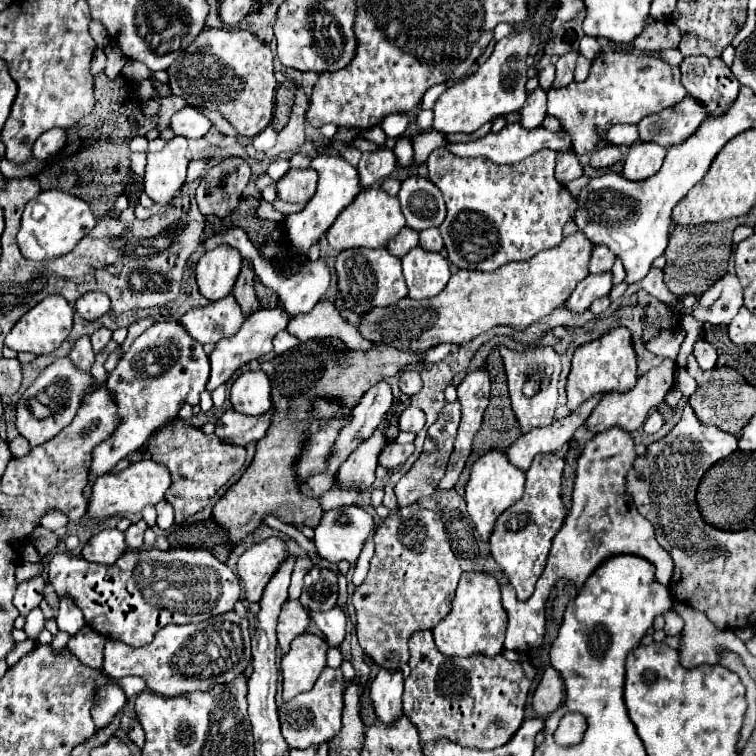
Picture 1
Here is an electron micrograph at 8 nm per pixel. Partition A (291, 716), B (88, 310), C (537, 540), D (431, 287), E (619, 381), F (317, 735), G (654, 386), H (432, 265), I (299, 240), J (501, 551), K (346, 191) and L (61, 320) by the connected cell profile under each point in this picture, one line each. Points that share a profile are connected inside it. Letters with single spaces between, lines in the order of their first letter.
A F
B
C J
D H
E
G
I K
L

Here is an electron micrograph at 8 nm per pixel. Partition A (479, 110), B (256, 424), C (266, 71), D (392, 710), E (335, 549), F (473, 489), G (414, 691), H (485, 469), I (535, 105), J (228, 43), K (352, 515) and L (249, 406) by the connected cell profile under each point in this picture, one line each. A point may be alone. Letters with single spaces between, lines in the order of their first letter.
A
B
C J
D
E K
F H
G
I
L

